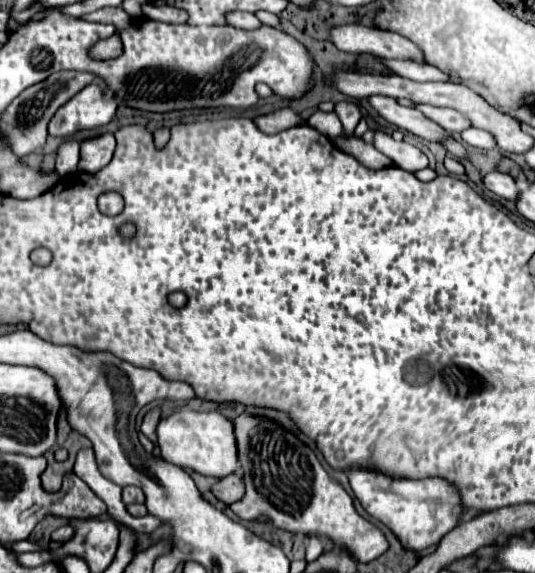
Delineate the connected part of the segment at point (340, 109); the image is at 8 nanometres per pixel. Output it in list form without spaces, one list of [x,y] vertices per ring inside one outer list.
[[[337,102],[335,112],[339,114],[339,120],[345,126],[345,134],[353,134],[357,120],[359,120],[359,106],[355,102]]]

